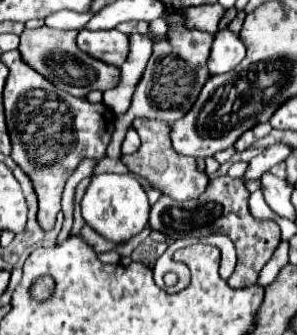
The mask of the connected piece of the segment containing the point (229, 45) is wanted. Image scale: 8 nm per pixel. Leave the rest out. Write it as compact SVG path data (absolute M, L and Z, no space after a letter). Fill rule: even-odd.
M219 29L215 33L215 41L211 47L211 57L207 61L211 73L227 73L235 69L237 63L245 57L245 45L237 33L231 29Z

